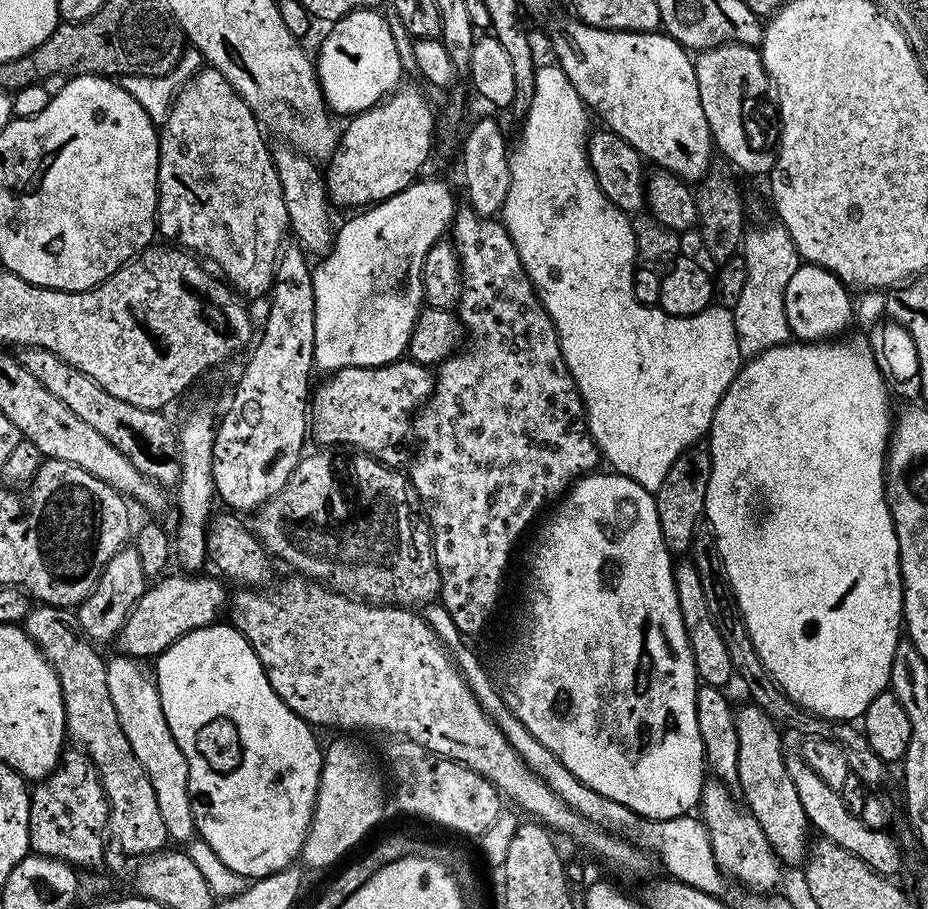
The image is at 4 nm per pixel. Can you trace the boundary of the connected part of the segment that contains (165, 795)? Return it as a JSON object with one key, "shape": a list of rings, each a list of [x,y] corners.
{"shape":[[[119,659],[110,664],[114,710],[118,710],[122,730],[130,742],[133,754],[144,767],[145,774],[154,786],[154,794],[158,798],[158,810],[168,828],[169,837],[173,841],[188,840],[194,836],[192,799],[188,789],[190,782],[188,759],[170,730],[170,722],[166,722],[166,714],[162,710],[162,698],[160,691],[156,689],[155,679],[149,673],[148,676],[144,673],[145,665],[139,659]]]}

